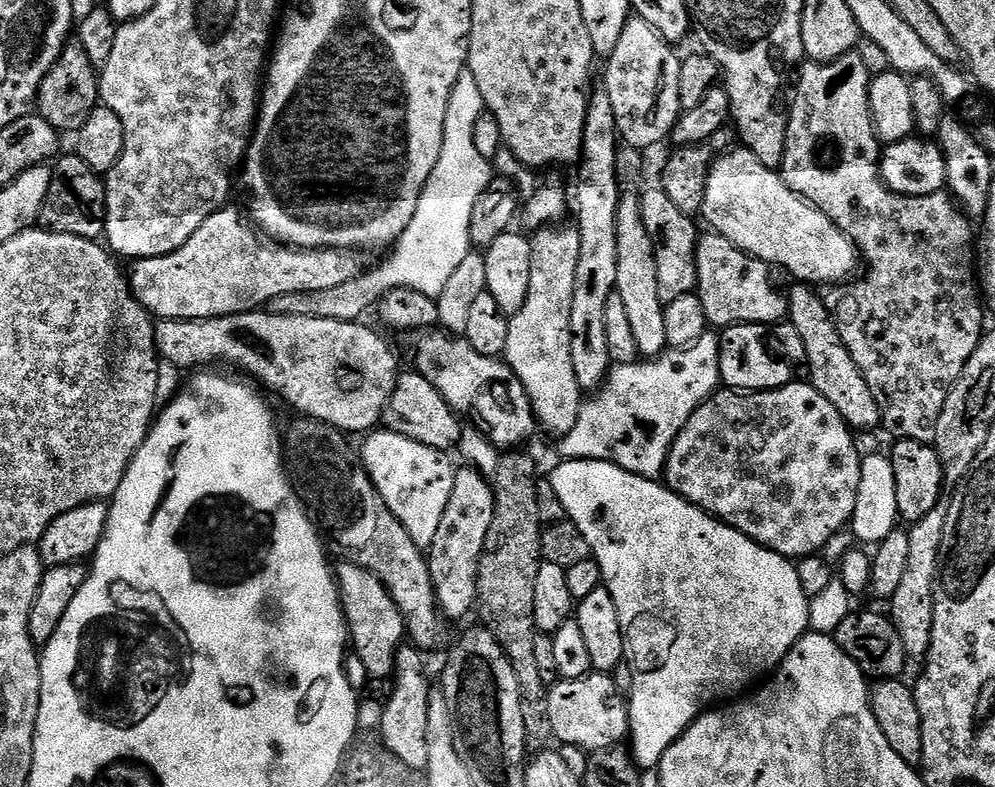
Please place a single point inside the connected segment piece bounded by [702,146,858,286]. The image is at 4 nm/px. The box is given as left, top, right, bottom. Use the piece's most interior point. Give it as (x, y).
(749, 204)

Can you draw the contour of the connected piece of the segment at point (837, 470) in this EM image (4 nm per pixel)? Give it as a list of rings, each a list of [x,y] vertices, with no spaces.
[[[793,382],[769,392],[716,391],[709,400],[702,402],[702,406],[698,406],[698,410],[694,410],[694,414],[690,414],[686,426],[682,426],[678,438],[674,438],[668,460],[664,464],[663,475],[667,487],[678,493],[682,499],[700,505],[703,512],[723,520],[728,527],[736,528],[743,536],[749,536],[760,547],[789,558],[817,555],[834,534],[845,531],[851,525],[858,499],[859,483],[862,479],[862,452],[856,449],[856,444],[852,441],[853,429],[849,428],[848,423],[840,417],[838,410],[834,410],[834,406],[830,406],[830,402],[826,402],[826,398],[818,394],[818,390],[811,382],[803,383]]]

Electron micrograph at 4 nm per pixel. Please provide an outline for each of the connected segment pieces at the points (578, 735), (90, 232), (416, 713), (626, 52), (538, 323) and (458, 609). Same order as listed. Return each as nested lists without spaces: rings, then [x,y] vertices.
[[[595,670],[582,678],[559,679],[548,689],[549,720],[560,744],[578,746],[586,753],[623,745],[630,736],[630,704],[614,686],[611,675]]]
[[[78,154],[61,155],[60,165],[52,168],[52,181],[40,211],[39,223],[49,232],[74,234],[78,238],[100,240],[106,222],[106,180],[82,162]]]
[[[405,642],[400,645],[394,658],[394,670],[391,681],[392,693],[388,696],[388,705],[380,716],[379,735],[384,744],[394,754],[394,758],[402,758],[408,770],[427,769],[426,762],[426,714],[430,714],[430,702],[433,689],[428,689],[428,676],[424,673],[424,660],[421,649]]]
[[[629,18],[626,30],[622,30],[622,42],[606,58],[602,86],[610,94],[614,122],[618,122],[621,141],[627,147],[645,150],[671,137],[682,111],[678,98],[681,57],[676,51],[650,22]]]
[[[575,226],[564,227],[541,228],[531,237],[530,294],[526,294],[522,310],[510,317],[510,335],[503,355],[530,398],[537,425],[554,438],[574,429],[582,403],[574,362],[570,362],[570,306],[574,302],[580,235]]]
[[[457,467],[454,490],[450,490],[450,502],[446,502],[446,514],[442,514],[442,522],[434,533],[434,542],[426,550],[436,607],[449,621],[460,620],[476,608],[479,558],[490,522],[494,519],[494,508],[495,494],[489,477],[476,468]]]

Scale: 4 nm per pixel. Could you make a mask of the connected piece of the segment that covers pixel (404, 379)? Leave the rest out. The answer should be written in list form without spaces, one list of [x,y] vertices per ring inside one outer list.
[[[401,371],[396,377],[396,389],[384,411],[383,427],[390,432],[406,434],[406,438],[414,438],[414,442],[422,442],[422,446],[430,446],[445,454],[451,453],[459,445],[461,417],[442,398],[442,394],[432,381],[418,371]]]

